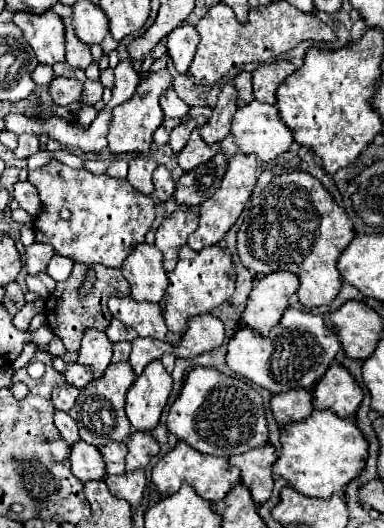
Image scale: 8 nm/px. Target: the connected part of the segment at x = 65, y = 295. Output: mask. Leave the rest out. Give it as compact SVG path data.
M76 263L70 279L64 281L64 283L58 283L56 291L46 299L46 321L48 321L48 327L52 329L52 333L56 337L62 339L66 351L70 351L70 353L78 353L80 341L82 341L86 329L94 327L98 331L106 331L106 327L112 321L112 315L108 313L108 307L106 307L110 297L130 297L130 285L122 277L120 269L108 269L104 265L92 265L92 269L96 273L96 279L94 279L92 289L82 297L80 295L80 287L82 287L82 283L86 279L88 269L90 267L86 267L84 263Z

